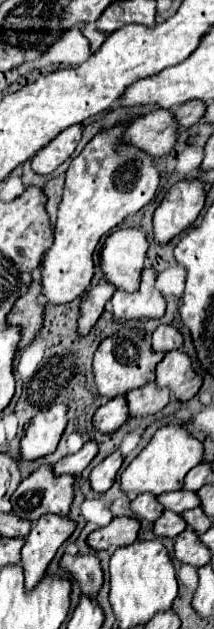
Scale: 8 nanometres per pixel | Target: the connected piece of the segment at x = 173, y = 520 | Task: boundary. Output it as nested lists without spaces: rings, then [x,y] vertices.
[[[163,512],[163,516],[155,522],[155,534],[157,536],[169,536],[175,538],[185,530],[185,518],[177,512]]]

